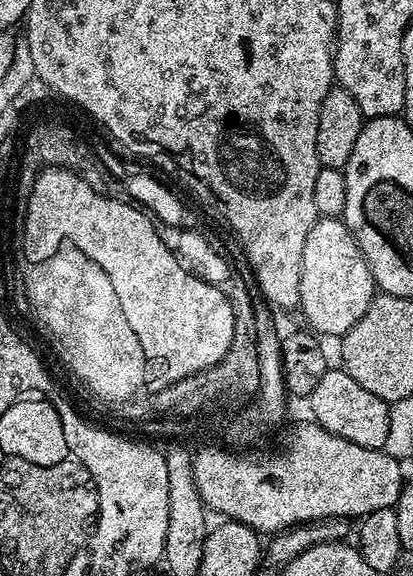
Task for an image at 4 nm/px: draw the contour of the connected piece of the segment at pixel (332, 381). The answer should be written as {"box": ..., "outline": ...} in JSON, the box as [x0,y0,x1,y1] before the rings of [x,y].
{"box":[307,368,390,449],"outline":[[[330,368],[323,380],[319,380],[315,392],[309,394],[307,405],[313,409],[312,417],[317,425],[322,426],[327,432],[343,440],[351,440],[351,444],[359,444],[359,448],[385,449],[390,403],[375,396],[375,392],[367,392],[363,384],[351,380],[344,368]]]}

